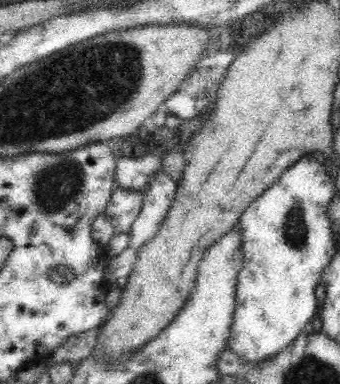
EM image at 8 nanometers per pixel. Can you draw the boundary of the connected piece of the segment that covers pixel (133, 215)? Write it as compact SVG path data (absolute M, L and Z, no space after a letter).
M115 188L104 214L113 224L114 235L131 232L131 226L141 212L143 201L143 190L130 192Z

